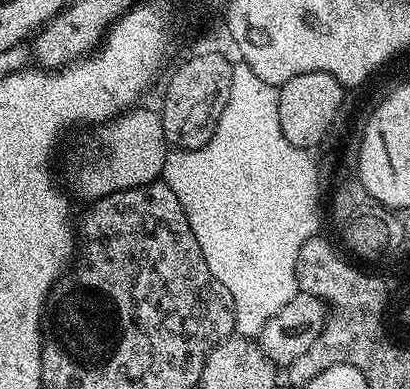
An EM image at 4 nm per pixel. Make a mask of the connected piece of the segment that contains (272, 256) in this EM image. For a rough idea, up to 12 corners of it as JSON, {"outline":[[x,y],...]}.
{"outline":[[233,63],[210,142],[169,151],[236,332],[298,294],[320,176],[277,85]]}

